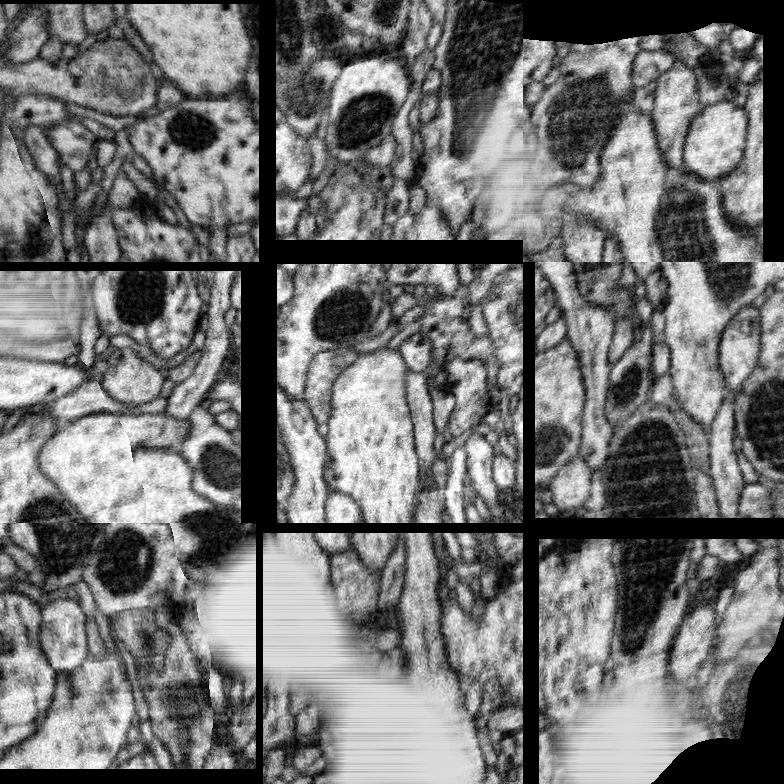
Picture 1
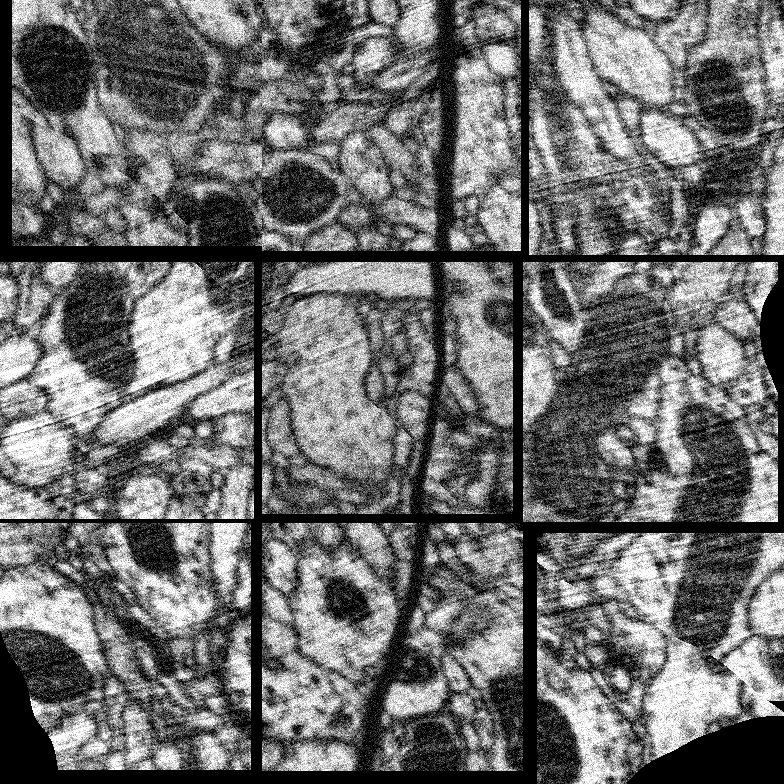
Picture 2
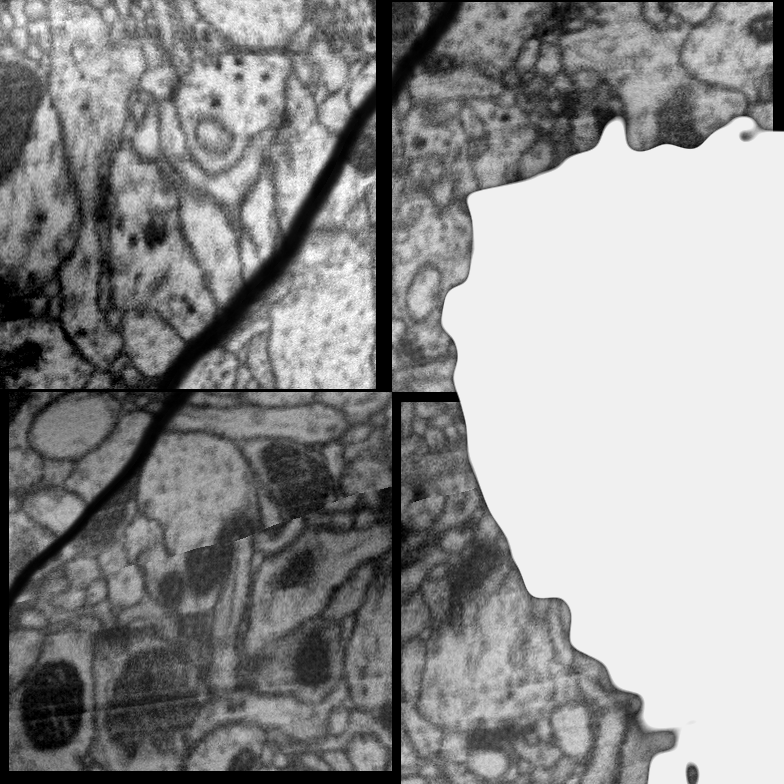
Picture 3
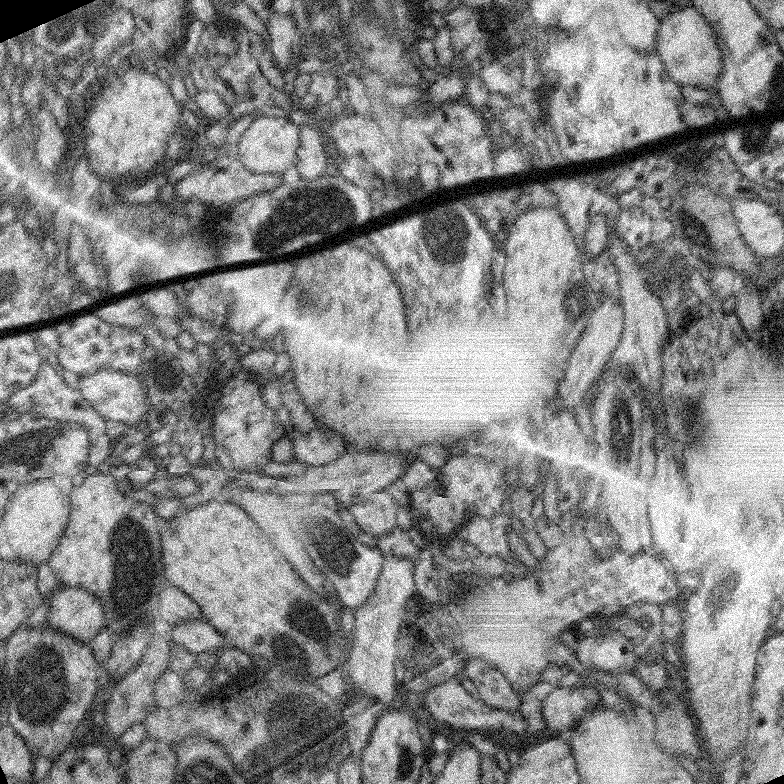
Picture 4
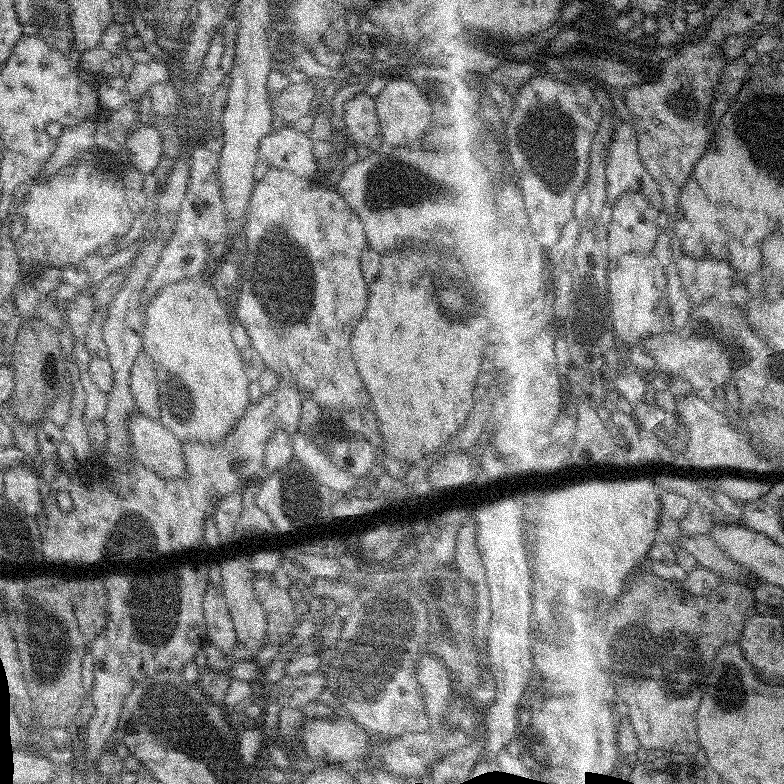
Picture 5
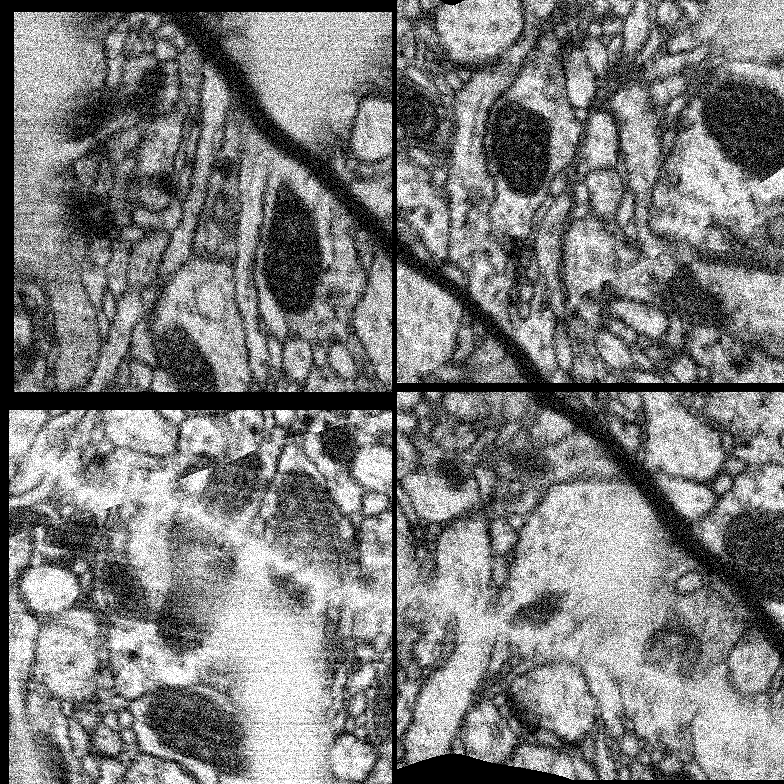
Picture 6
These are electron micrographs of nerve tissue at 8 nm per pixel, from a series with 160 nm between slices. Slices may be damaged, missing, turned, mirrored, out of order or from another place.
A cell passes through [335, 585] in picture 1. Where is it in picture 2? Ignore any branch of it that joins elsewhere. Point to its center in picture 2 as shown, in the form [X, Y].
[327, 242]

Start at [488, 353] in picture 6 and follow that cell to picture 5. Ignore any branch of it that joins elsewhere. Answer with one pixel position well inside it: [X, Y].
[467, 436]

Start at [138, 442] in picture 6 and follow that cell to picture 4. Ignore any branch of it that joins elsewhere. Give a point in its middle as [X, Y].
[604, 332]

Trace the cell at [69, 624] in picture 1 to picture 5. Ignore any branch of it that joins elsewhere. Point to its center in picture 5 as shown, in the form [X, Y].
[762, 641]

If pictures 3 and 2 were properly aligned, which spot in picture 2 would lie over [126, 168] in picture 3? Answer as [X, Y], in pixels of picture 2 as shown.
[168, 636]

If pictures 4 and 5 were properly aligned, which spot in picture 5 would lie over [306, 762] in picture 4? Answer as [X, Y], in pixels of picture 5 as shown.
[640, 687]

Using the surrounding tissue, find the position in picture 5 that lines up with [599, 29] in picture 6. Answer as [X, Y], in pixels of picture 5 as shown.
[623, 22]

